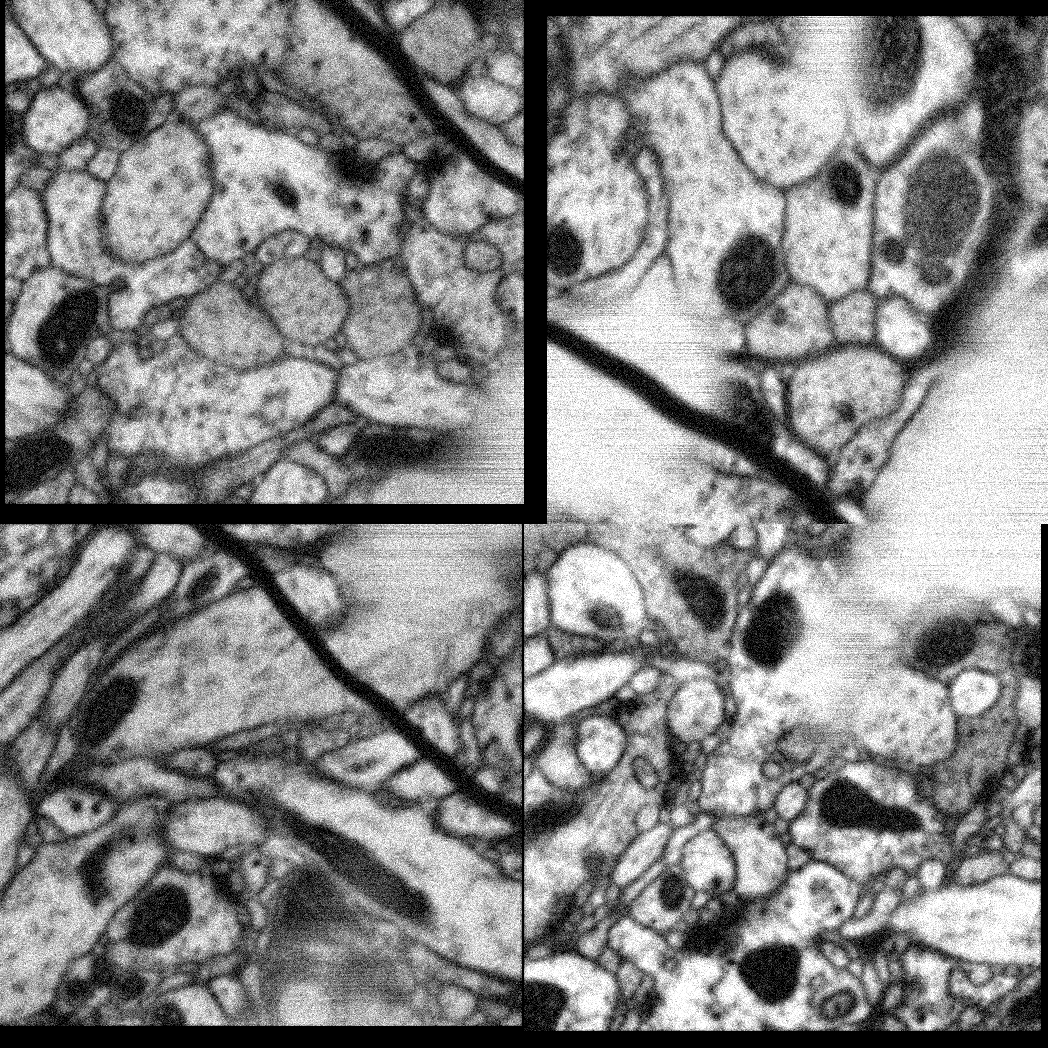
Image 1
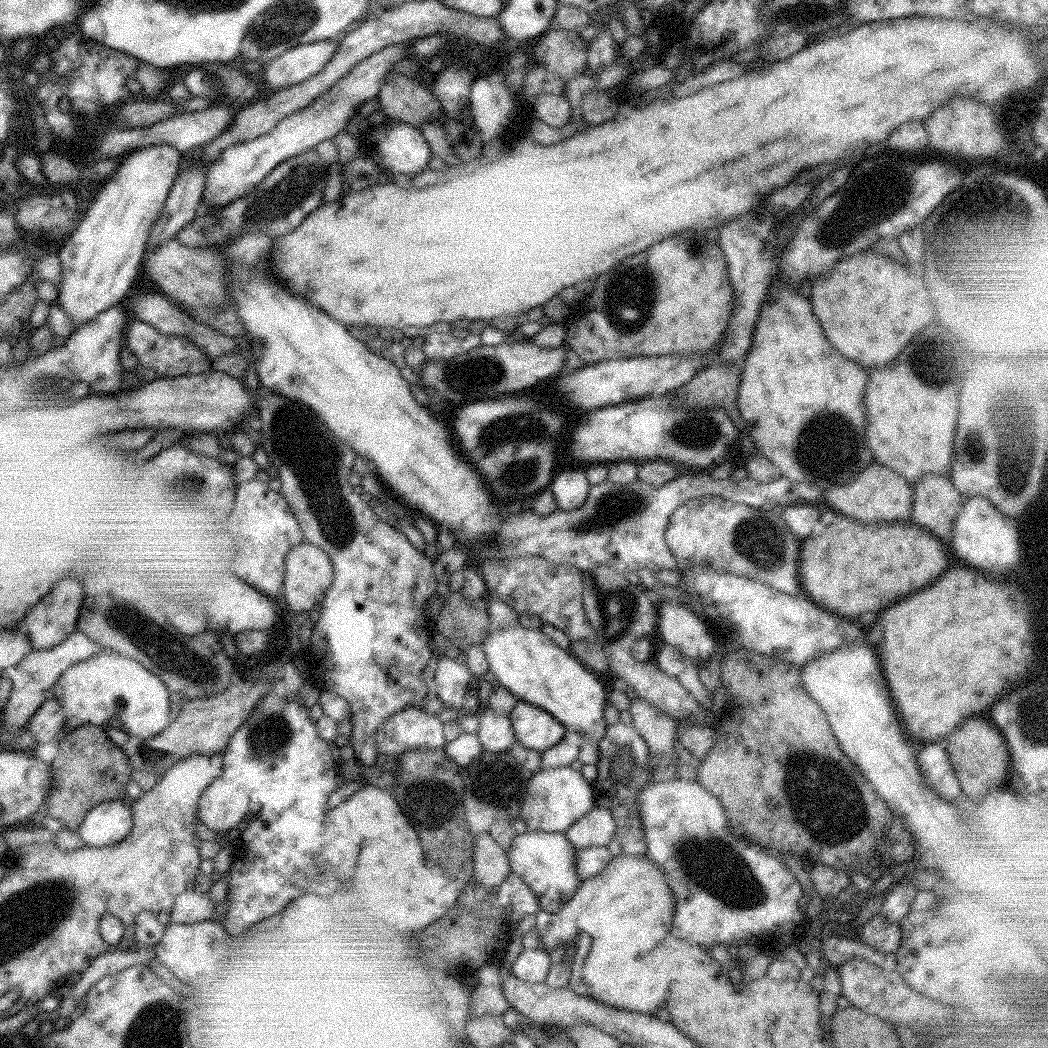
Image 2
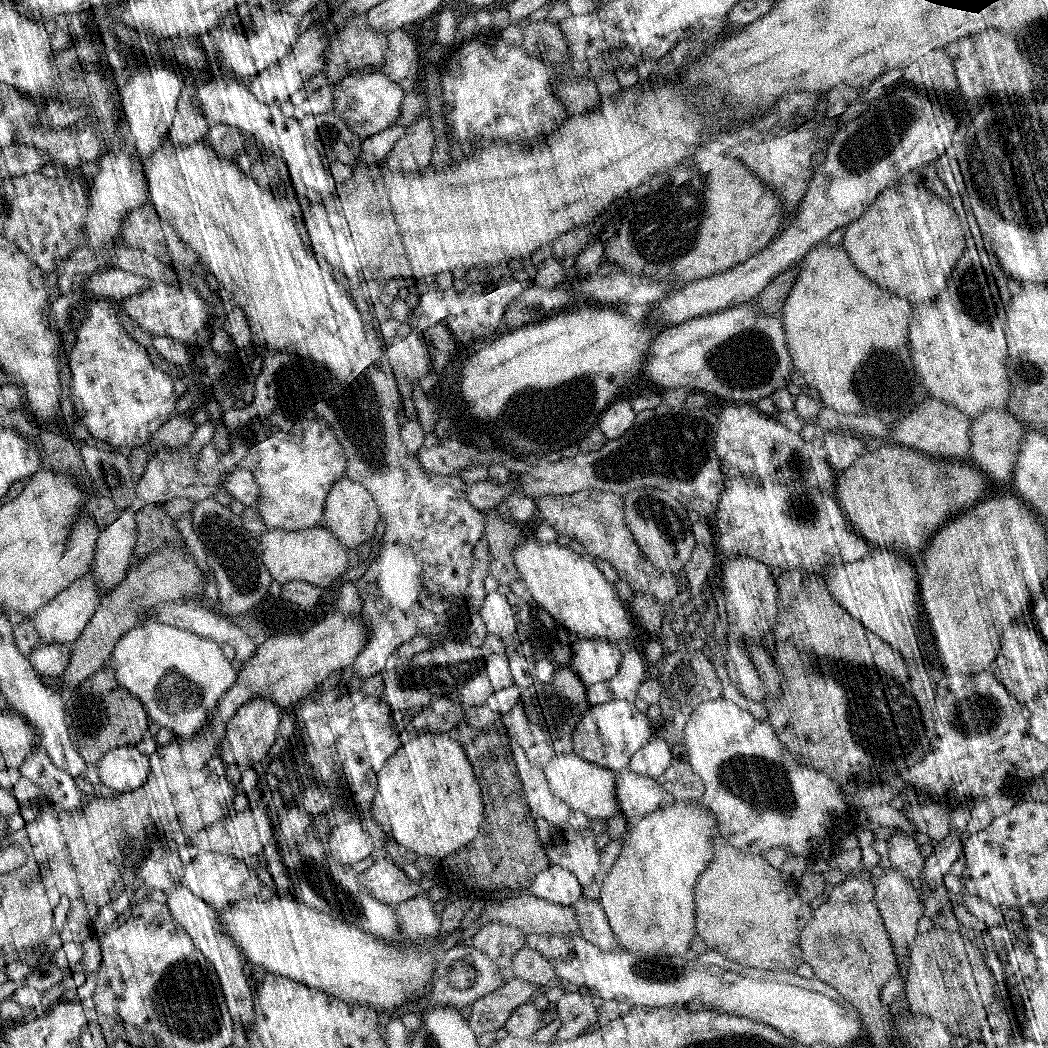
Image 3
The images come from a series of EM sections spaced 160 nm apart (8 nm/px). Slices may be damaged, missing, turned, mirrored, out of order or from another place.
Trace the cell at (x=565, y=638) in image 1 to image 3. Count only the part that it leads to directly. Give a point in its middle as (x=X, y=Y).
(x=102, y=715)

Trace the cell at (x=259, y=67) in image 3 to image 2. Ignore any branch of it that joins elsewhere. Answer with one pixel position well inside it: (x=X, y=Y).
(x=300, y=64)

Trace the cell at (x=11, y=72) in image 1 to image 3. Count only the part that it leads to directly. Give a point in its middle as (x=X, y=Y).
(x=595, y=661)

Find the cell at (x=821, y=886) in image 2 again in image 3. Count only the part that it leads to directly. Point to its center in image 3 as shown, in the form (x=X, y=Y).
(x=933, y=820)

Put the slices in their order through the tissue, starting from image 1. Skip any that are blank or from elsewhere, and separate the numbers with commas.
1, 2, 3

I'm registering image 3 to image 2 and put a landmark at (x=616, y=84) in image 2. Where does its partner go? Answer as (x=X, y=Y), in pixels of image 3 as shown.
(x=601, y=37)

